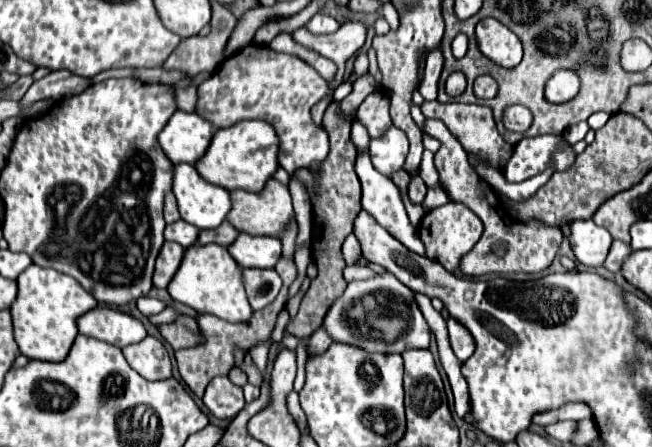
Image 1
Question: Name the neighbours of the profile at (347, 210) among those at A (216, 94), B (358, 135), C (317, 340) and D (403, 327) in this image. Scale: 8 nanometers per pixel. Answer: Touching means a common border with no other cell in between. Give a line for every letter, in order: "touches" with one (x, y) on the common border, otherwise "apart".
A: touches (329, 143)
B: touches (352, 139)
C: touches (312, 333)
D: touches (333, 304)

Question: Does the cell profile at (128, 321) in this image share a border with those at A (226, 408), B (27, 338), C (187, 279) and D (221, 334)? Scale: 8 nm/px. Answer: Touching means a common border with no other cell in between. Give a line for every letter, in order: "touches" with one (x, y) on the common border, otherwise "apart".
A: apart
B: touches (80, 316)
C: apart
D: apart

